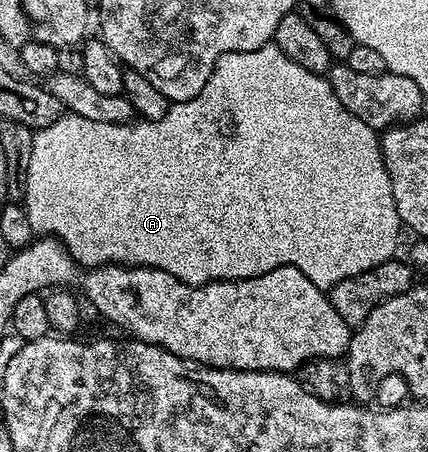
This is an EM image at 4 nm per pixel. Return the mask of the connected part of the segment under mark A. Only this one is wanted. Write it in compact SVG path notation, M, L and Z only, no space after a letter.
M274 42L248 52L230 52L217 58L209 82L193 98L171 108L160 120L110 124L93 122L72 114L35 132L27 171L25 207L29 222L40 237L58 240L76 264L84 269L103 264L122 264L132 268L160 268L186 284L211 284L214 280L244 280L265 274L281 266L293 266L313 282L313 286L330 290L337 282L365 274L373 266L392 259L399 244L401 221L393 202L393 186L383 165L380 137L361 118L357 118L333 94L330 79L313 74L293 62Z

